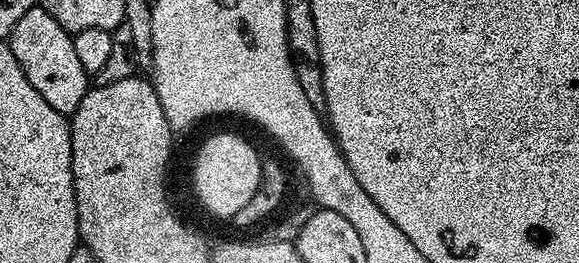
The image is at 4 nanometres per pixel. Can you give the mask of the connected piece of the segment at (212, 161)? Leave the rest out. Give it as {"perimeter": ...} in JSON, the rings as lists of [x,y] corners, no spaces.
{"perimeter":[[[220,131],[217,135],[212,135],[200,148],[196,151],[196,156],[192,159],[192,191],[196,194],[196,199],[213,215],[216,219],[235,220],[238,209],[244,208],[250,197],[254,197],[254,193],[260,184],[260,169],[262,166],[262,158],[243,139],[240,135],[235,135],[232,131]]]}

